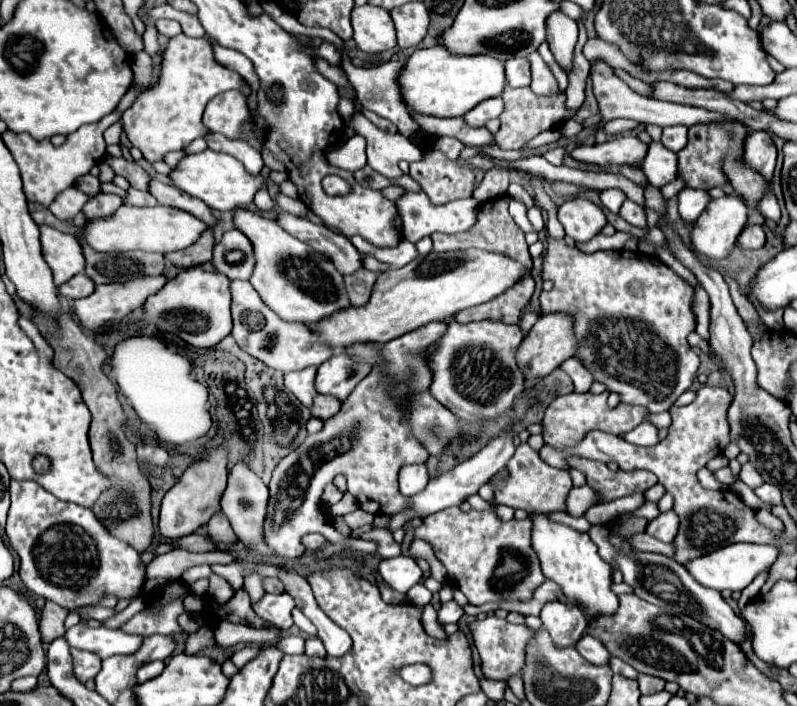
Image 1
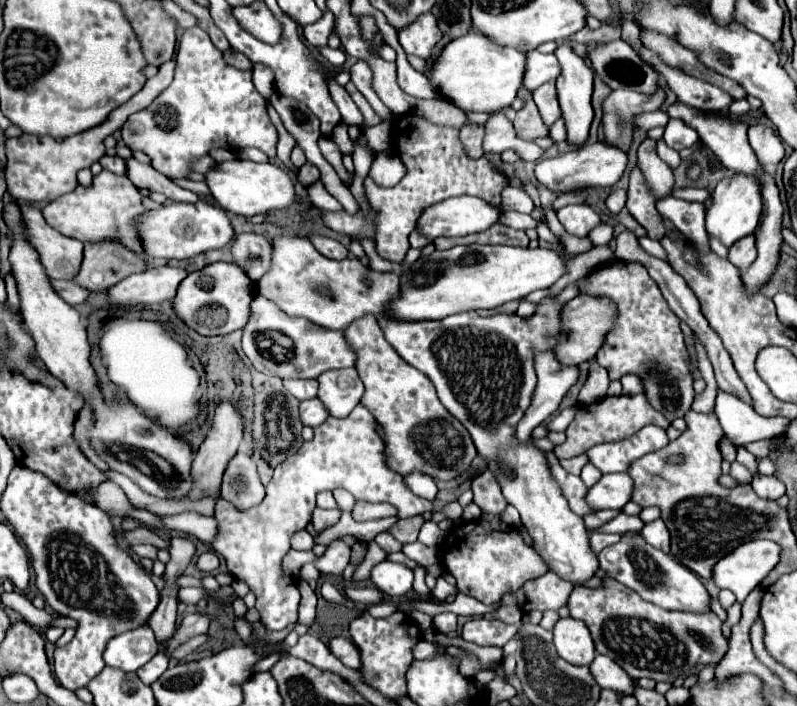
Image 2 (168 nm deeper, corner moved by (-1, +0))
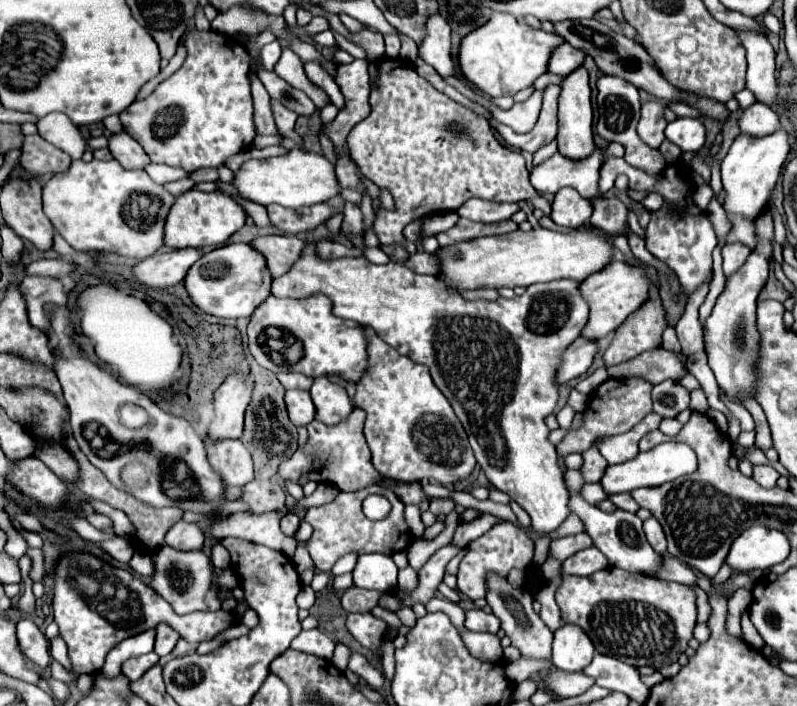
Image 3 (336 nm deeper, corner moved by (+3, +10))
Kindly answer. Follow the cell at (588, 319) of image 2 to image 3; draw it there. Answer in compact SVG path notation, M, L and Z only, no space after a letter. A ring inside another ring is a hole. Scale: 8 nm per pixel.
M613 260L603 270L591 274L581 284L581 294L589 302L589 308L591 308L589 322L583 328L583 336L589 336L593 340L601 340L609 332L617 330L619 324L623 324L623 320L629 314L633 314L635 310L639 310L641 304L649 298L651 286L655 286L655 282L647 276L643 266L629 266L629 264L619 262L619 260Z

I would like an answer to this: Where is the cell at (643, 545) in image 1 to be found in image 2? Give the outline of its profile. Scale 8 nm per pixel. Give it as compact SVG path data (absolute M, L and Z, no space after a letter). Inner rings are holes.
M591 534L591 548L593 552L601 552L605 546L617 544L623 538L623 534Z

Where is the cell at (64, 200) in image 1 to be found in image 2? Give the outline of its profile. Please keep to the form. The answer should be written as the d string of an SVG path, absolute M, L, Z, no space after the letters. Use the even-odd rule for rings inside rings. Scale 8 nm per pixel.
M103 170L93 178L93 186L77 186L73 192L59 196L43 208L45 220L65 236L77 238L81 242L99 242L103 238L117 238L123 246L141 254L141 244L135 232L135 218L145 212L141 206L141 194L131 184L127 176L117 176L109 170Z

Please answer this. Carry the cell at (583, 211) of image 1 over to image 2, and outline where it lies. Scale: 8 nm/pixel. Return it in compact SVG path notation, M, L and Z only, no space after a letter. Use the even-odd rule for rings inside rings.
M569 204L557 210L557 218L565 232L573 236L587 236L595 226L601 224L599 214L589 204Z

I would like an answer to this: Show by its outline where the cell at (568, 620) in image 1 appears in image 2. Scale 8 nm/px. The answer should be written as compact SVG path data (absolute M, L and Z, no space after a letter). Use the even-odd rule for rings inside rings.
M559 618L553 626L555 634L555 648L557 654L571 662L571 664L591 664L595 658L595 646L591 642L591 634L587 630L587 624L575 620L575 618Z

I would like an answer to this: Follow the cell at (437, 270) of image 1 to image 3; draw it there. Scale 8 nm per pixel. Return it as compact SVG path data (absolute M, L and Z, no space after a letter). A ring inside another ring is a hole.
M593 226L577 228L567 234L545 228L531 232L515 230L503 236L487 236L467 240L463 244L453 244L445 250L437 250L435 256L441 264L441 274L445 274L453 282L453 286L449 286L449 290L453 292L475 290L481 286L531 286L535 282L551 282L559 278L583 282L589 274L595 274L613 260L613 238L615 234L607 234Z

